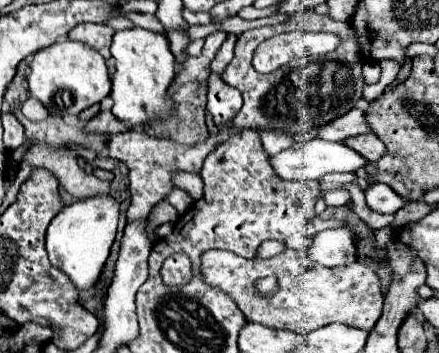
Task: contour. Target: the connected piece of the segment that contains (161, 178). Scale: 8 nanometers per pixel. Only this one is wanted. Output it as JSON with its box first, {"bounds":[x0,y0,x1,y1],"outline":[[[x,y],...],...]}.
{"bounds":[109,131,225,219],"outline":[[[125,131],[125,133],[117,133],[109,137],[109,157],[115,157],[119,161],[123,161],[129,167],[129,189],[131,189],[131,207],[127,211],[127,219],[137,219],[149,213],[151,205],[163,201],[167,197],[167,193],[173,187],[171,181],[171,173],[177,169],[185,169],[185,171],[201,171],[201,165],[205,161],[205,157],[221,143],[221,139],[225,137],[225,133],[219,133],[217,137],[209,137],[203,143],[195,143],[195,145],[179,145],[179,143],[171,143],[171,141],[163,141],[157,137],[149,137],[145,131]]]}

